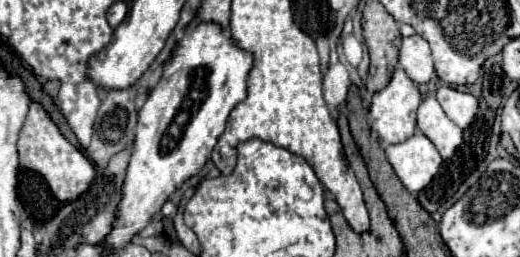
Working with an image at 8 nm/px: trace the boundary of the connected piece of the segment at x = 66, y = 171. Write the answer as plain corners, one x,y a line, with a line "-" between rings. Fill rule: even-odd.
34,101
30,103
28,117
26,117
26,121
22,125
22,131
20,131
18,155
20,155
20,167
22,169
32,169
32,171
44,175
52,193
62,203
68,203
68,201
76,199
78,195
82,195
96,177
94,165
86,159
86,155
62,137
58,127
52,123
52,119
42,109
42,105
38,105

